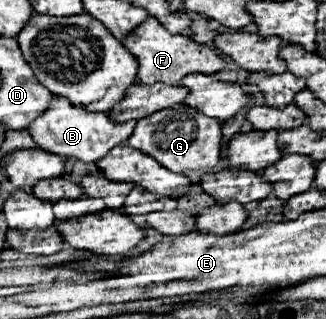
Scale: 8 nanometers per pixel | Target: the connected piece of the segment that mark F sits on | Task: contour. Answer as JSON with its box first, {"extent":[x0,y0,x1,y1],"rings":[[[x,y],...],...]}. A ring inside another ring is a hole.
{"extent":[123,17,225,85],"rings":[[[147,17],[125,41],[123,45],[137,57],[139,61],[139,73],[137,79],[139,83],[151,85],[151,83],[167,83],[167,85],[177,85],[183,77],[189,73],[219,73],[225,69],[225,59],[217,55],[211,47],[205,47],[197,41],[193,41],[187,35],[171,35],[155,17]]]}

